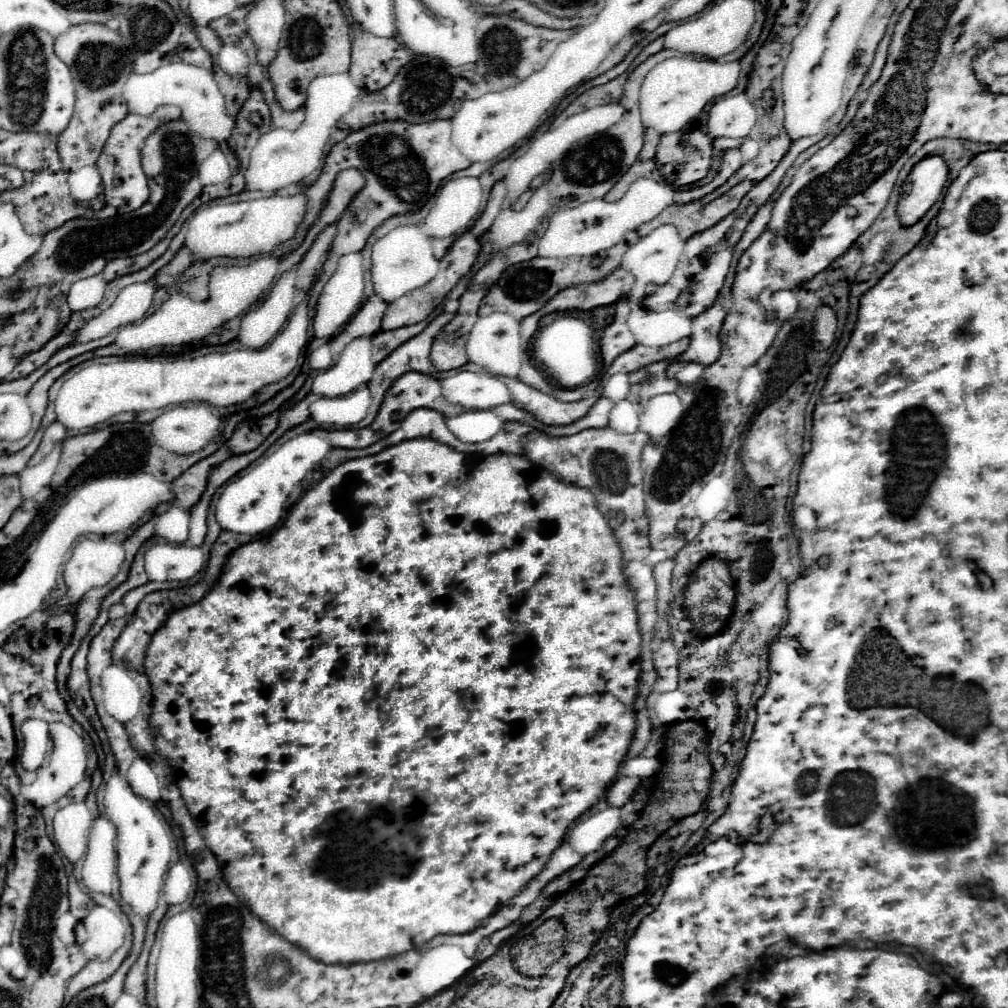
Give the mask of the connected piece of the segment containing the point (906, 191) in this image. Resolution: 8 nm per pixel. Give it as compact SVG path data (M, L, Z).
M928 155L914 165L902 185L898 217L902 225L914 225L942 195L948 181L948 163L940 155Z

